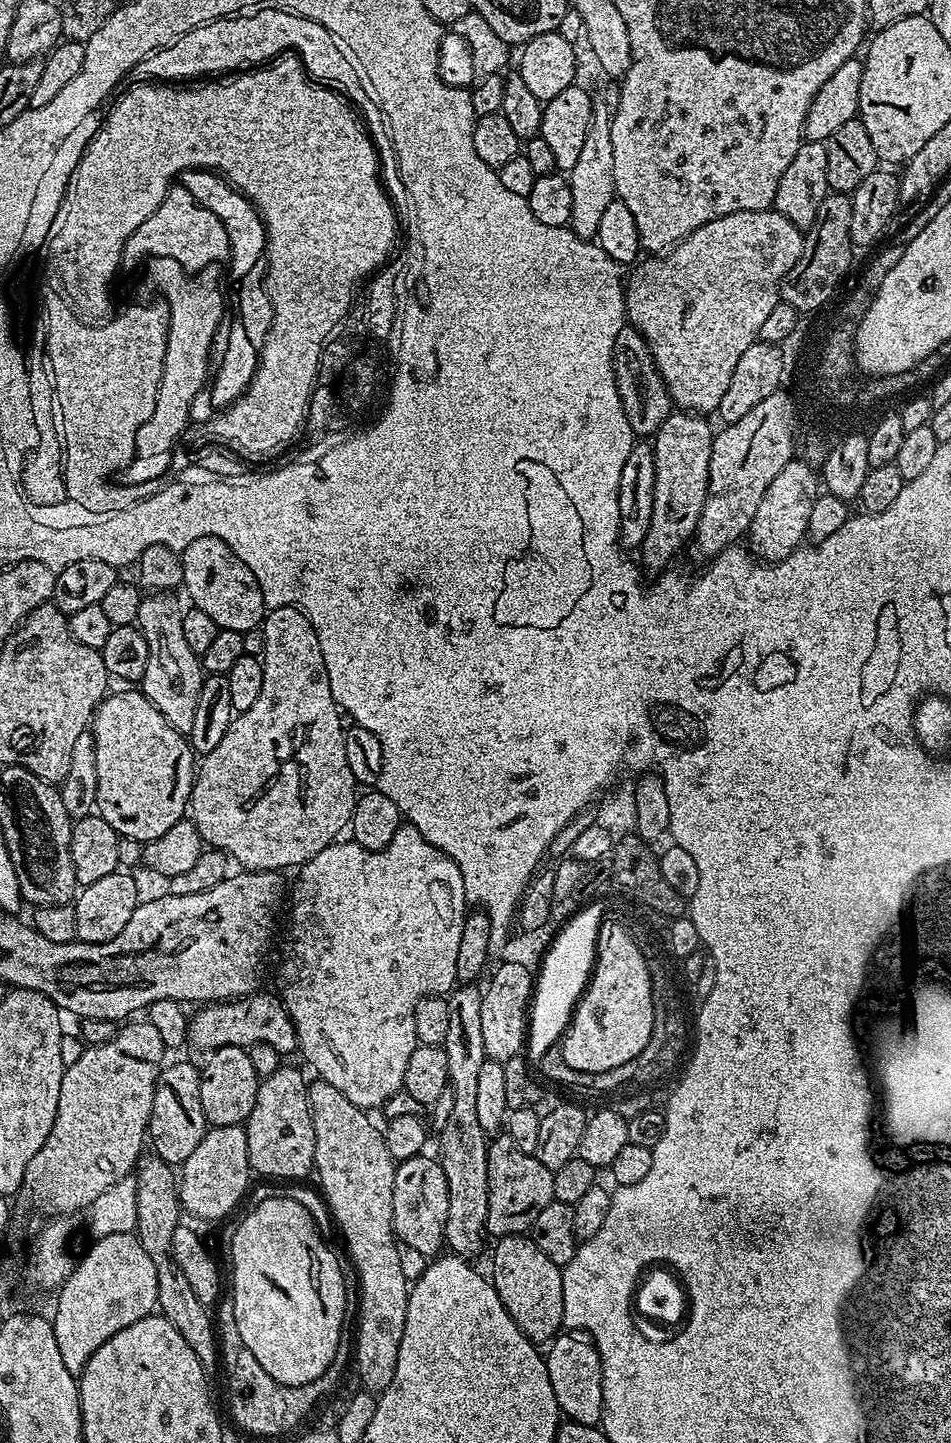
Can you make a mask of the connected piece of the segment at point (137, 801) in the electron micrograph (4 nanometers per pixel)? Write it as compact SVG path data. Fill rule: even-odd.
M143 691L116 692L104 697L92 715L90 731L94 738L94 762L98 770L98 790L95 811L114 826L118 835L147 842L162 838L170 826L185 819L186 809L192 799L194 779L194 753L185 733L174 730L162 714L146 698Z

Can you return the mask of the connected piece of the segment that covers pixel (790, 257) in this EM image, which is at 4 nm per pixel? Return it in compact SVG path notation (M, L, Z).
M769 210L767 212L739 212L738 214L726 214L714 222L706 222L706 226L698 226L680 241L679 244L672 245L667 252L653 255L651 258L644 258L631 269L624 286L624 301L626 302L626 320L631 327L636 328L642 334L642 338L648 344L648 349L652 354L652 361L656 364L656 369L660 371L660 377L664 380L664 385L668 387L668 392L672 396L673 405L677 409L695 412L697 414L715 413L722 402L722 394L726 394L726 389L730 387L730 378L734 378L734 366L738 366L738 358L750 350L750 346L760 339L762 321L769 316L770 310L774 310L776 304L781 303L780 283L784 280L784 275L793 268L802 254L804 245L804 232L790 218L786 218L778 211Z

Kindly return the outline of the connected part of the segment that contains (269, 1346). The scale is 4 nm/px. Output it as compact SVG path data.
M293 1195L270 1196L266 1200L260 1200L240 1220L236 1233L232 1236L232 1277L230 1283L236 1287L236 1329L244 1332L239 1343L254 1358L258 1358L258 1366L274 1378L274 1382L285 1384L287 1388L300 1385L300 1380L312 1380L316 1372L324 1369L324 1364L332 1360L332 1348L336 1348L336 1332L340 1332L340 1308L344 1308L344 1292L340 1292L340 1272L336 1272L336 1264L332 1264L331 1247L324 1245L321 1229L316 1227L314 1218L306 1210L305 1206L299 1205Z

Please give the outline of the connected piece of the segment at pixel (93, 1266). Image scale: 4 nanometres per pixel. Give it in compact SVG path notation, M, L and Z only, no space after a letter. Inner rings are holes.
M123 1232L97 1237L88 1252L75 1263L67 1282L57 1291L56 1310L51 1321L54 1326L54 1338L57 1339L58 1350L61 1351L62 1362L66 1370L78 1376L84 1371L86 1362L98 1350L99 1346L141 1318L151 1315L156 1308L158 1294L158 1276L155 1273L154 1262L143 1249L135 1233Z

